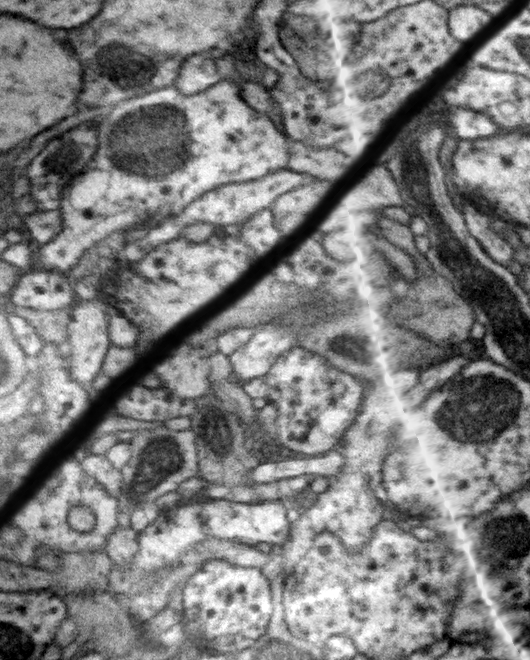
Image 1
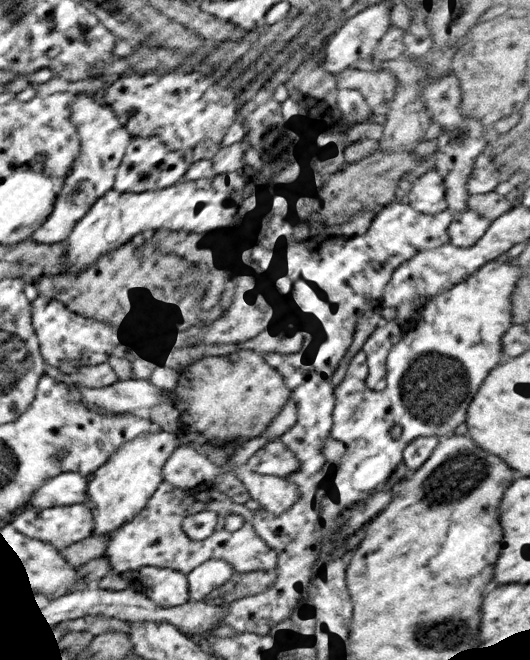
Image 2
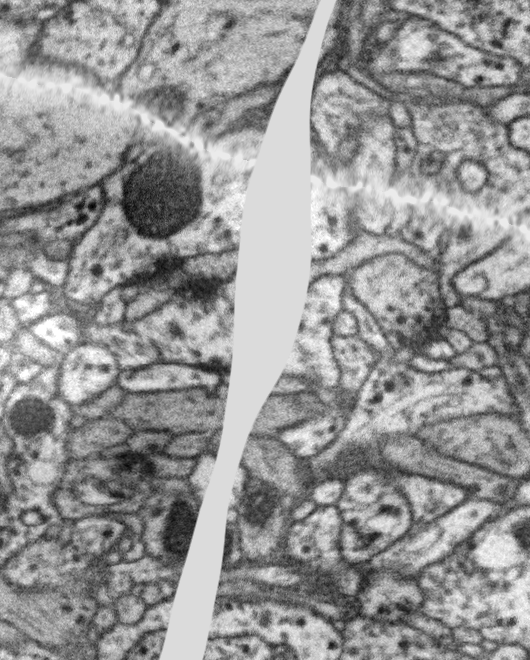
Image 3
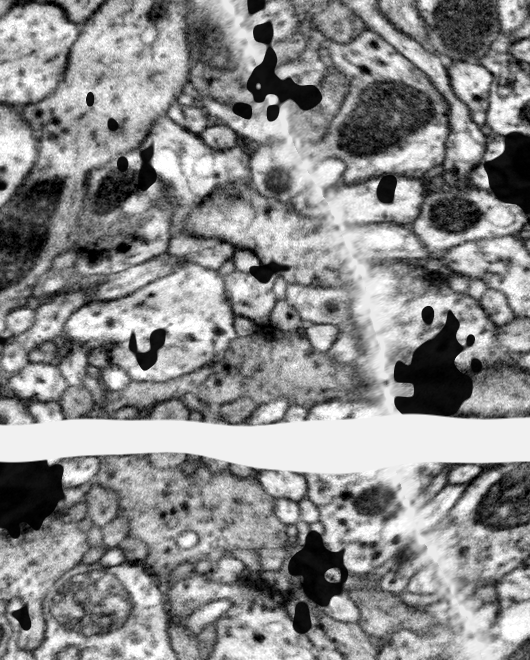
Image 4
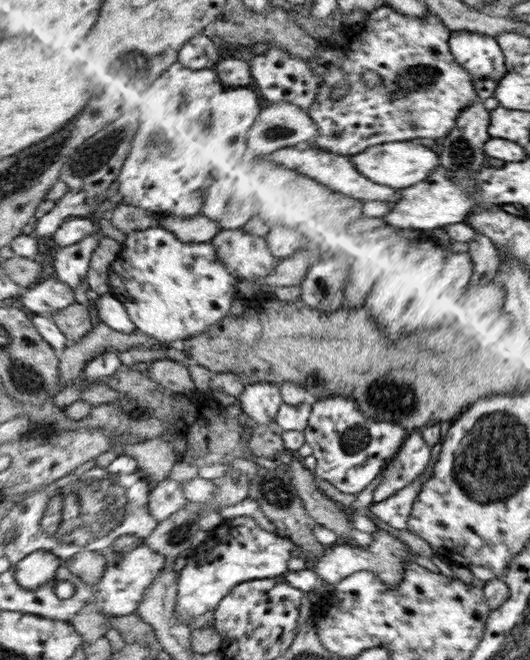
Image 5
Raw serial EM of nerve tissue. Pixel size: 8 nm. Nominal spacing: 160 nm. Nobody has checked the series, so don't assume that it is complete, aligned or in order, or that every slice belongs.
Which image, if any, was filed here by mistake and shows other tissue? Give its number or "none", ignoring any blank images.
none

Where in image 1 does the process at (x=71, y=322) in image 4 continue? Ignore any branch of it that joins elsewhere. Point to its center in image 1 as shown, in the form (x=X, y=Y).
(x=184, y=286)

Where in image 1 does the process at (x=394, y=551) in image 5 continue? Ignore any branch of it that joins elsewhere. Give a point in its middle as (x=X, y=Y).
(x=356, y=498)

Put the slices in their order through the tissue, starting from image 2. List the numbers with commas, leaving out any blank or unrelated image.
2, 3, 1, 5, 4

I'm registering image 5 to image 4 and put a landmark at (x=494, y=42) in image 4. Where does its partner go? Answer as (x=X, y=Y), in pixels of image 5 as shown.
(x=510, y=15)

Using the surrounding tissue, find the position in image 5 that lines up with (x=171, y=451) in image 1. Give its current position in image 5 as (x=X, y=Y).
(x=221, y=484)

